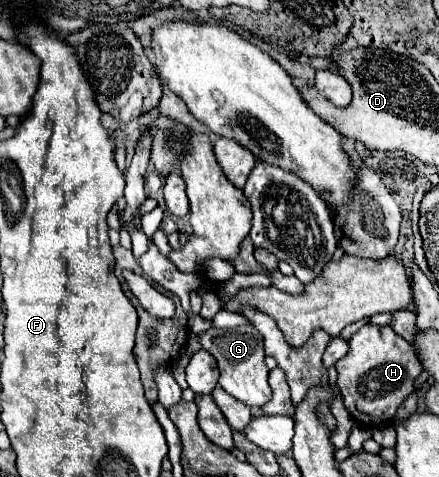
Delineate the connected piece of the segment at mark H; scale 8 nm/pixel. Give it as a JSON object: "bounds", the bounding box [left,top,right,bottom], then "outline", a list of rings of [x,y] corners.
{"bounds":[335,324,423,428],"outline":[[[375,324],[359,328],[351,336],[349,346],[349,354],[335,364],[339,372],[337,386],[341,390],[345,408],[349,410],[349,414],[353,414],[355,404],[359,414],[353,414],[353,418],[365,428],[387,424],[387,420],[393,422],[399,404],[415,390],[415,378],[423,370],[413,348],[393,328]]]}

